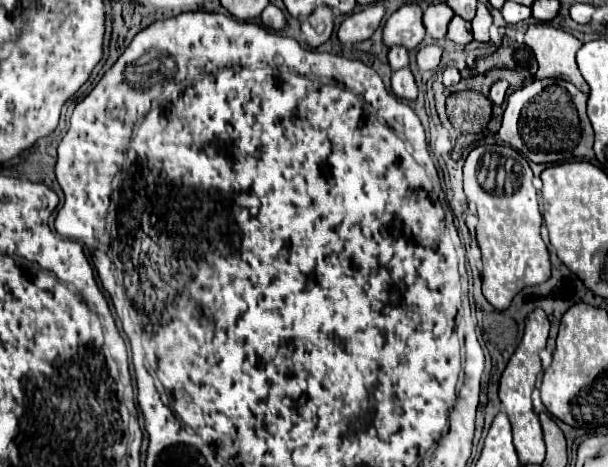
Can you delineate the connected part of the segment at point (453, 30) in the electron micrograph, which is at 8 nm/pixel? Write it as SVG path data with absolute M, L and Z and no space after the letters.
M453 17L451 23L449 23L447 39L451 39L453 43L459 43L459 45L471 43L473 41L473 35L469 35L469 21L465 21L461 17Z

